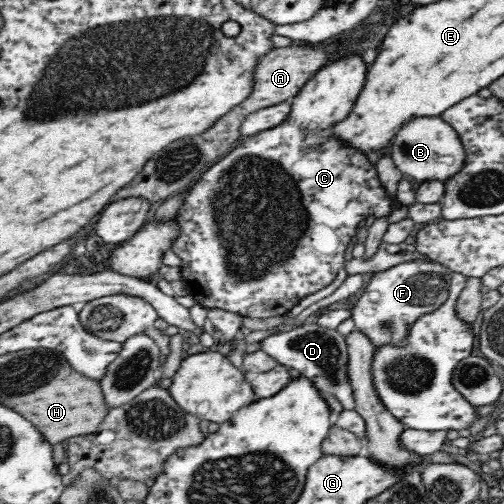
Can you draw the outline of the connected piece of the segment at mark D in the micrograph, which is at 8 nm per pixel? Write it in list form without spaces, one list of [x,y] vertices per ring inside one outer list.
[[[304,323],[288,332],[268,335],[259,342],[259,350],[273,358],[277,364],[299,370],[316,383],[322,394],[342,402],[344,410],[354,408],[354,396],[347,378],[347,346],[345,336],[335,330],[320,328],[317,324]]]

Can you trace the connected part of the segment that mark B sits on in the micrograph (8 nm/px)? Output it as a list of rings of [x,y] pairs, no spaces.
[[[416,117],[407,122],[391,140],[390,157],[406,175],[417,181],[445,180],[463,164],[464,149],[453,126],[440,117]]]

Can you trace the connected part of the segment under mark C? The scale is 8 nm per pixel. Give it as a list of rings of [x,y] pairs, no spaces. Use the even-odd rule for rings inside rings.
[[[350,56],[344,60],[339,60],[324,66],[318,70],[312,78],[306,82],[304,88],[290,101],[290,112],[285,121],[274,128],[261,130],[252,136],[244,138],[241,143],[233,148],[231,152],[224,155],[217,163],[214,163],[206,172],[200,175],[197,181],[193,182],[190,190],[181,196],[181,205],[173,216],[175,222],[175,237],[171,240],[171,249],[178,258],[180,258],[181,281],[185,283],[189,294],[192,295],[194,302],[200,304],[207,310],[222,310],[236,314],[241,318],[252,318],[252,320],[266,320],[267,318],[276,318],[276,316],[286,316],[294,306],[300,304],[304,298],[310,294],[316,294],[318,290],[326,288],[335,278],[336,274],[345,265],[346,246],[352,236],[363,225],[366,218],[390,218],[402,205],[393,198],[389,191],[382,185],[378,179],[378,169],[376,165],[366,158],[364,152],[344,152],[352,150],[346,142],[338,140],[334,136],[334,126],[346,120],[354,104],[360,96],[366,82],[367,68],[360,56]],[[314,150],[326,150],[334,154],[314,154]]]

